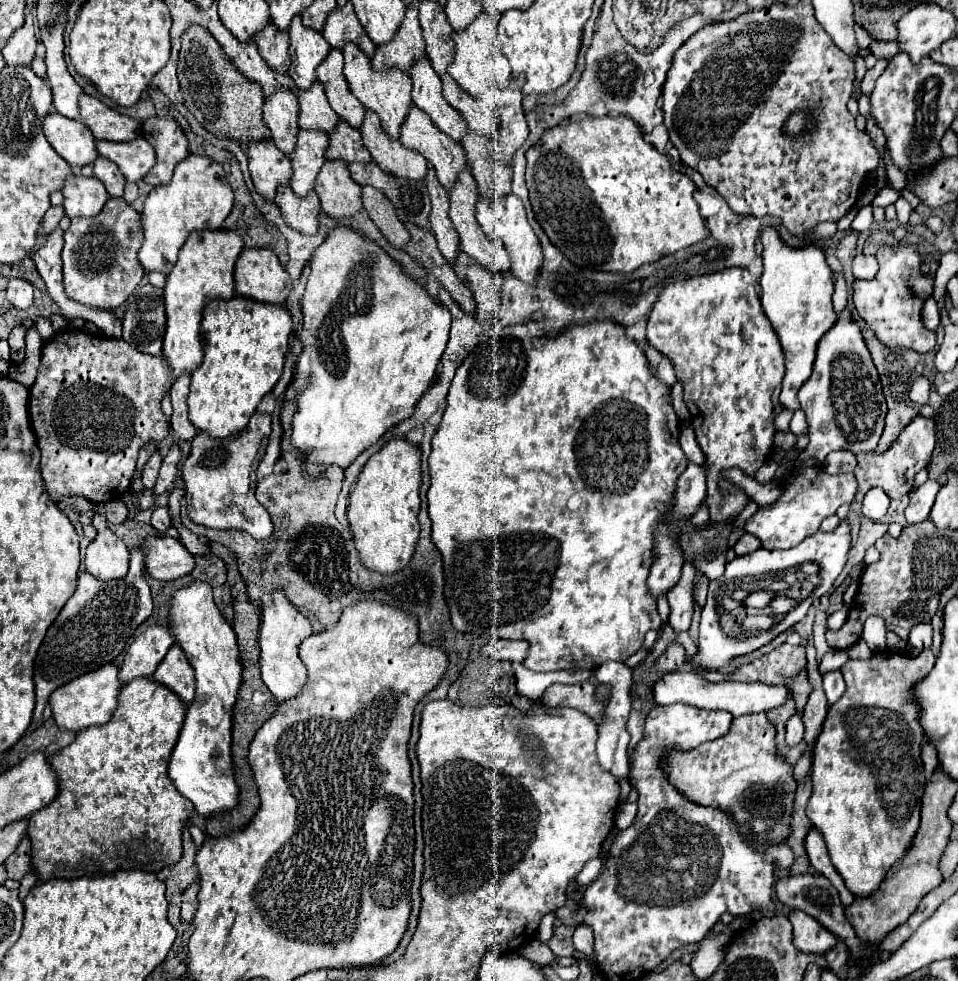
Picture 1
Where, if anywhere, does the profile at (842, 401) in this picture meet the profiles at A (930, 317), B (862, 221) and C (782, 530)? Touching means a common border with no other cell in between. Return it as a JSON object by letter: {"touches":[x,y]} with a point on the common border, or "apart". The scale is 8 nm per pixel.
{"A":"apart","B":"apart","C":{"touches":[809,465]}}

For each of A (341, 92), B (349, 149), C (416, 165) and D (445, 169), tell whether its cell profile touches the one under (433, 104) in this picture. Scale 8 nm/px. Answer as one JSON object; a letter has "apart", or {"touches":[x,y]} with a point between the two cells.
{"A":"apart","B":"apart","C":"apart","D":{"touches":[435,123]}}

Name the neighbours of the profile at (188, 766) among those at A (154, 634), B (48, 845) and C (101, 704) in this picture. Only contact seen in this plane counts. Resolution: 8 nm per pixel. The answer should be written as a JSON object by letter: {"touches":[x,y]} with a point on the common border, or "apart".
{"A":{"touches":[171,633]},"B":{"touches":[169,760]},"C":"apart"}

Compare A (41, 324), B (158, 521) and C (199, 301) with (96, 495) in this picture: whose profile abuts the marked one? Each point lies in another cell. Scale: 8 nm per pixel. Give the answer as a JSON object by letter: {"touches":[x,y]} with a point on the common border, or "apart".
{"A":{"touches":[49,338]},"B":"apart","C":{"touches":[169,365]}}

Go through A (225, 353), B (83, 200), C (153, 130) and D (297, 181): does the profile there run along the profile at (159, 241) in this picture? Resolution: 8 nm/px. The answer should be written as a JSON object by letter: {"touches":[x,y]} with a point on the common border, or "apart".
{"A":"apart","B":"apart","C":{"touches":[172,173]},"D":"apart"}

